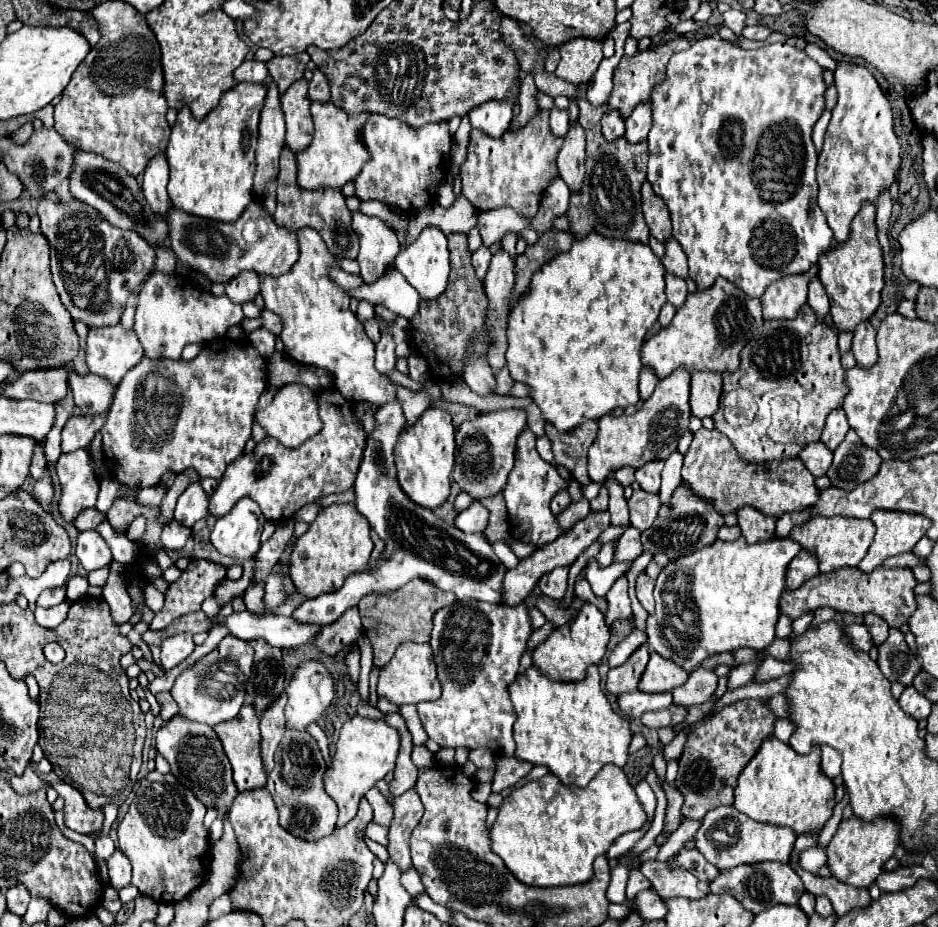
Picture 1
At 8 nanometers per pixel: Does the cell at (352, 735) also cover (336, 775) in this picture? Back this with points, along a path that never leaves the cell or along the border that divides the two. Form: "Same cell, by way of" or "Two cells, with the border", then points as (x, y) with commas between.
Same cell, by way of (349, 759)

